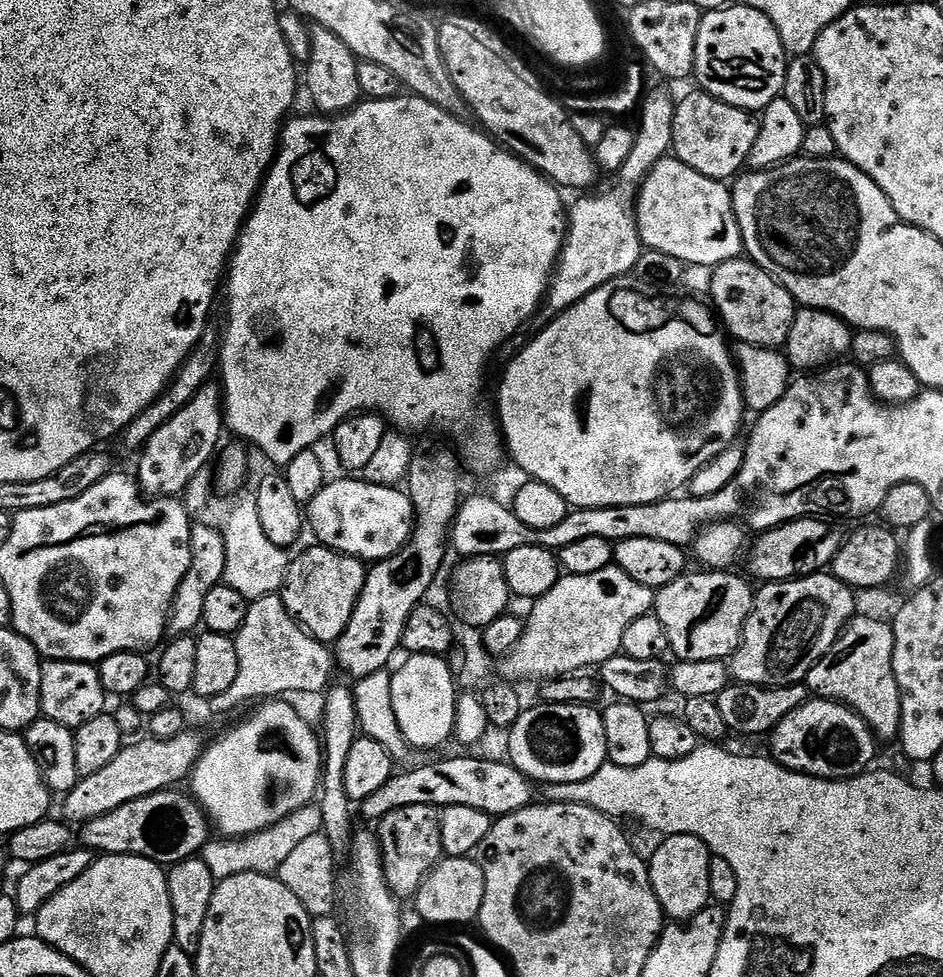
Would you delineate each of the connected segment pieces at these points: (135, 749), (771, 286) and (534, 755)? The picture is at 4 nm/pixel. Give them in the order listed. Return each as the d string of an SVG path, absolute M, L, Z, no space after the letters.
M186 730L169 740L147 739L137 739L132 742L137 744L129 743L121 747L118 758L98 770L98 774L81 776L63 797L63 819L87 822L102 818L102 814L110 814L110 810L118 810L118 806L126 806L126 802L134 802L134 798L146 798L155 792L175 789L179 780L187 781L191 777L192 767L206 747L205 741L200 741L199 734L192 730Z
M741 258L717 264L711 269L710 276L711 303L727 335L733 341L777 350L787 345L790 326L794 326L798 305L796 299L770 273L758 267L753 260Z
M545 704L525 707L507 733L507 759L523 776L540 786L569 784L590 778L608 763L603 715L591 704Z

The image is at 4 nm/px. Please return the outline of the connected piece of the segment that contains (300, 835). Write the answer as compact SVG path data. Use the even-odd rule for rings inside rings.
M319 807L299 808L292 816L287 816L272 828L256 832L253 836L239 838L212 838L201 850L199 859L210 866L210 874L214 874L217 882L237 876L238 874L276 874L286 858L310 835L322 832L324 819Z

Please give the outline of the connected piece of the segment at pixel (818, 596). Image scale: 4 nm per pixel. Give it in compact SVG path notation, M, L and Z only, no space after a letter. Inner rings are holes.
M827 571L797 576L795 580L768 582L761 588L764 589L755 593L752 613L748 615L740 644L730 657L731 679L759 688L781 688L807 681L809 670L830 651L840 633L857 615L857 593Z

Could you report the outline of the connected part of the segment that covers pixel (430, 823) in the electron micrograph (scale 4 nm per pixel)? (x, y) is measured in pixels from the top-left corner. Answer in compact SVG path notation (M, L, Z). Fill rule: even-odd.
M406 806L402 810L394 810L379 821L378 839L384 855L384 873L390 890L397 898L415 897L429 872L444 856L440 812L430 806Z

